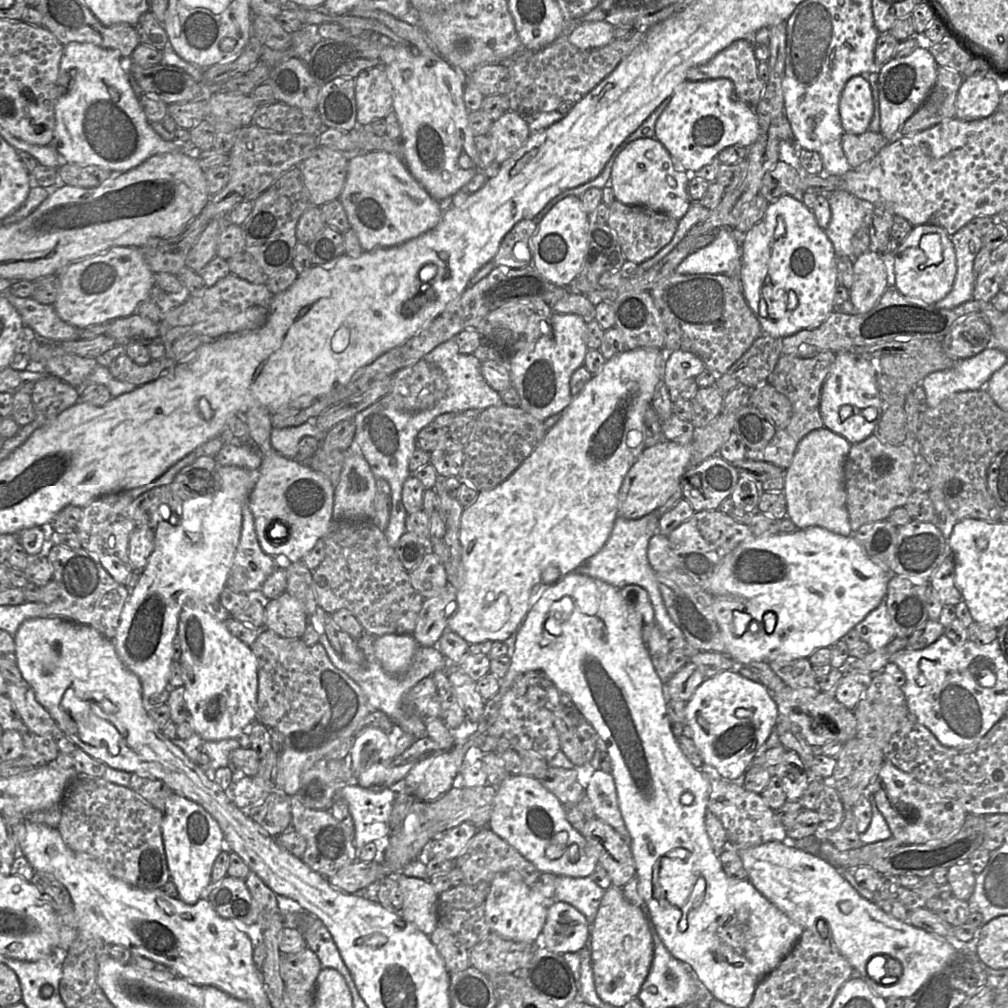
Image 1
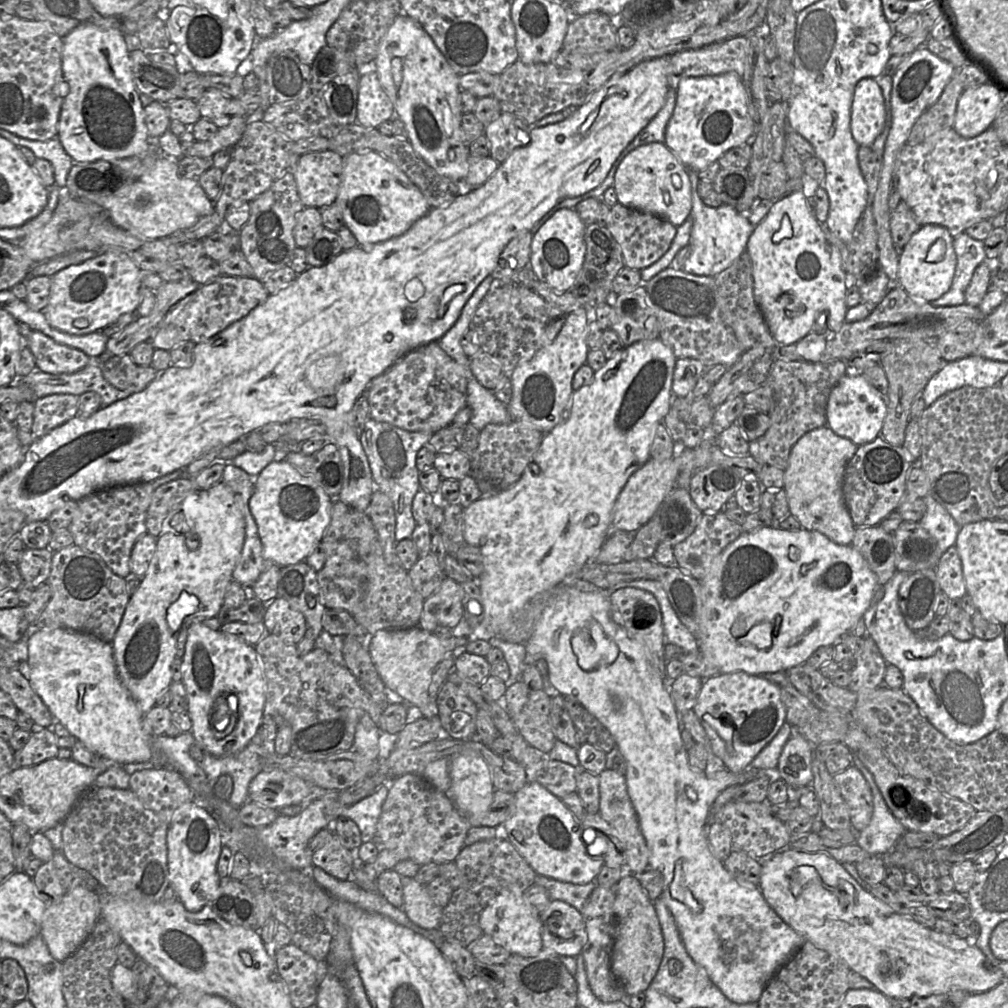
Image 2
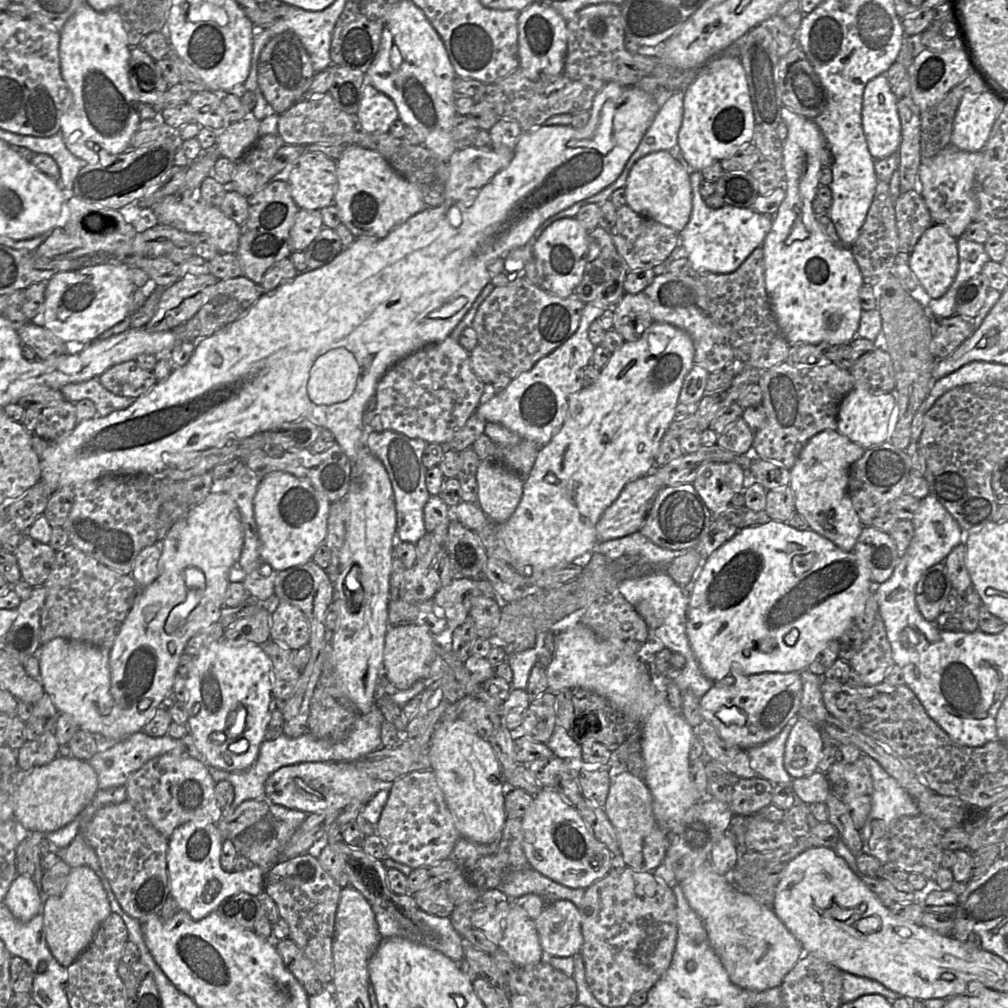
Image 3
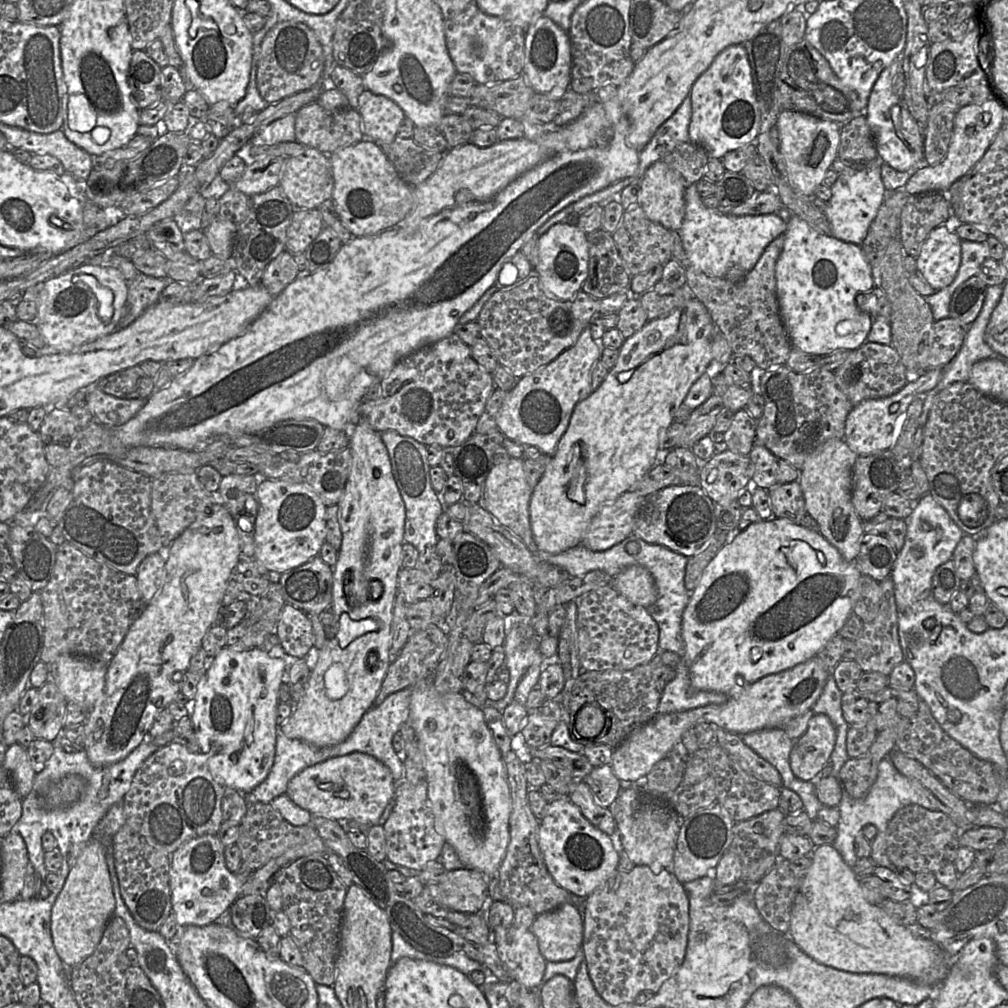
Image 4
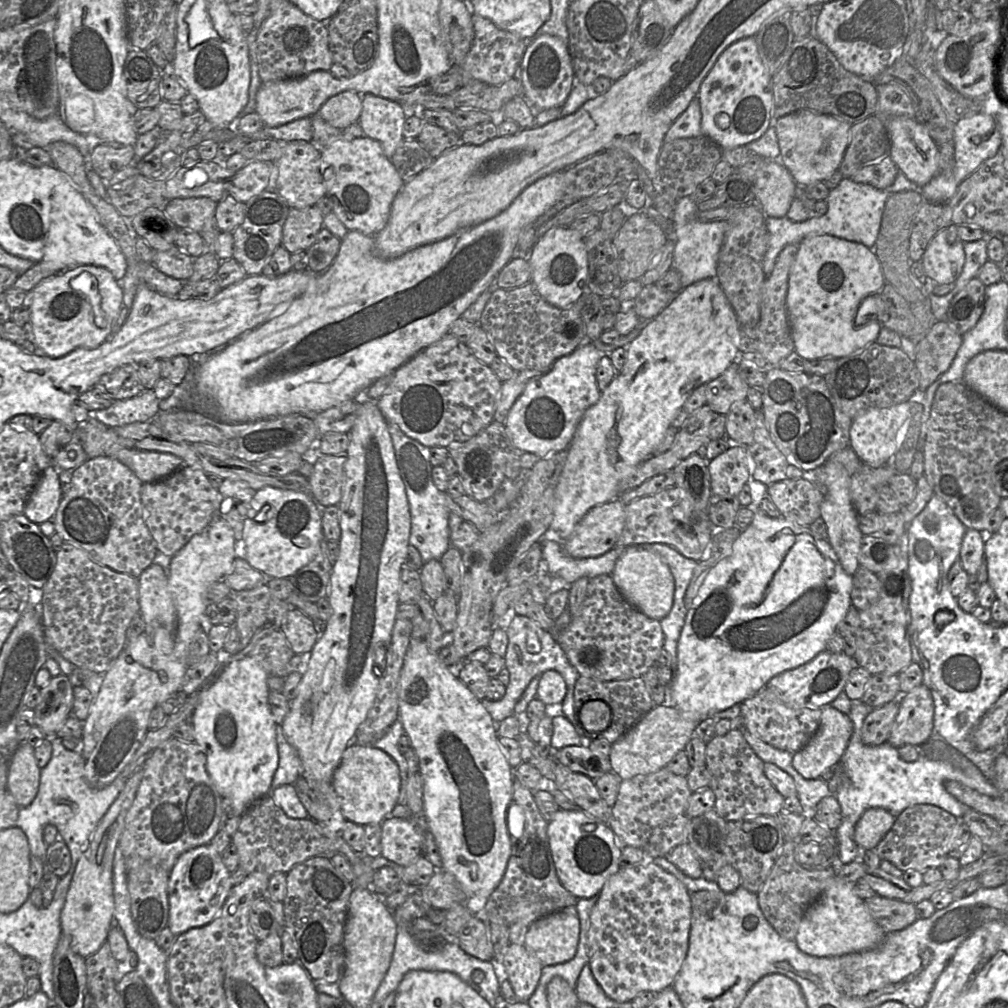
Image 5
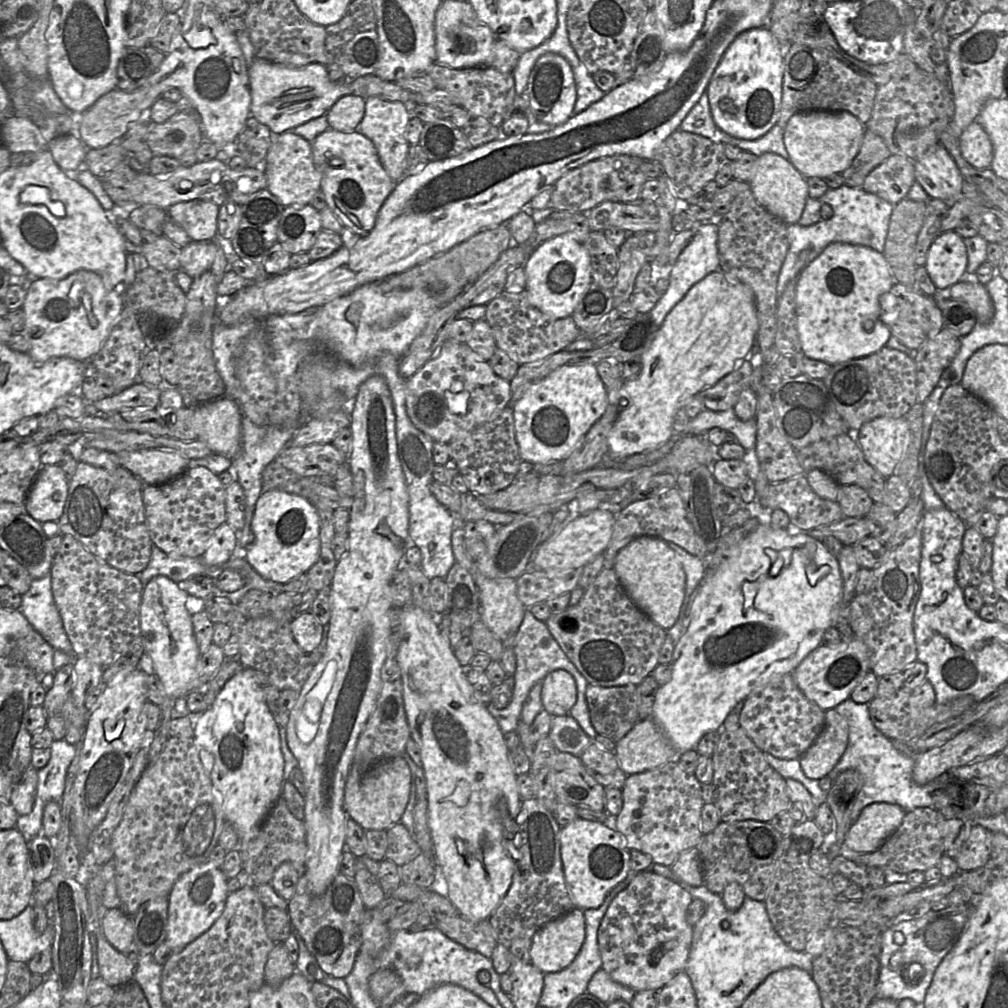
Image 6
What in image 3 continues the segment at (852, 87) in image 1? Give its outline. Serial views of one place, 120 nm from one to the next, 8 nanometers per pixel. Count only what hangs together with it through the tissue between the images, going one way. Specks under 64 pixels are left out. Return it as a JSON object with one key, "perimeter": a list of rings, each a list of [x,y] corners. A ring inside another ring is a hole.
{"perimeter":[[[885,74],[870,80],[863,93],[862,127],[874,159],[899,151],[902,134],[896,98]]]}

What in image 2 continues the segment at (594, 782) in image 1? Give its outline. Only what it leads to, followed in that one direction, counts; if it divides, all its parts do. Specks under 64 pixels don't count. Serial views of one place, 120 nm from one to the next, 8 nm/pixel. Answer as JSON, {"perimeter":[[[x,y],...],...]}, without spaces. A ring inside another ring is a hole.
{"perimeter":[[[603,770],[598,774],[600,809],[599,814],[614,829],[626,849],[626,869],[628,873],[639,875],[649,869],[650,852],[641,832],[639,820],[629,797],[625,775],[614,770]]]}

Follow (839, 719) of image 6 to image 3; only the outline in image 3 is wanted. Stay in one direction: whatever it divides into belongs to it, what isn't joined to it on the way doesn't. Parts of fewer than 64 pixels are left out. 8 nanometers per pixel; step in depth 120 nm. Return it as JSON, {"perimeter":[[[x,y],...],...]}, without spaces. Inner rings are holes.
{"perimeter":[[[799,717],[785,745],[783,765],[793,778],[812,775],[823,756],[823,739],[820,728],[804,717]]]}

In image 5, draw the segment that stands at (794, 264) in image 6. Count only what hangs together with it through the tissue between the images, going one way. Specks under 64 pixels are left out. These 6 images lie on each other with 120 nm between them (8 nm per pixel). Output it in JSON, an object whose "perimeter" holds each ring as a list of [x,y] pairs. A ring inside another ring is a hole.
{"perimeter":[[[843,178],[836,188],[830,190],[825,199],[827,212],[824,215],[810,216],[810,218],[801,222],[792,221],[786,216],[780,218],[766,217],[765,225],[769,235],[769,243],[762,263],[766,277],[771,274],[778,254],[786,245],[798,245],[809,236],[832,235],[873,248],[876,244],[884,207],[889,195],[890,193],[887,190],[877,189],[869,184],[857,183],[849,178]]]}

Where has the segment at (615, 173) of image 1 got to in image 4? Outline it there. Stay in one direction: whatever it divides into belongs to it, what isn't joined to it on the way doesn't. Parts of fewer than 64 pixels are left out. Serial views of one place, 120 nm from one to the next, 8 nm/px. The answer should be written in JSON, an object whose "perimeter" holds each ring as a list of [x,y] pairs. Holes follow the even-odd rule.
{"perimeter":[[[657,161],[640,181],[638,206],[653,222],[678,231],[685,214],[685,190],[679,174],[663,161]]]}

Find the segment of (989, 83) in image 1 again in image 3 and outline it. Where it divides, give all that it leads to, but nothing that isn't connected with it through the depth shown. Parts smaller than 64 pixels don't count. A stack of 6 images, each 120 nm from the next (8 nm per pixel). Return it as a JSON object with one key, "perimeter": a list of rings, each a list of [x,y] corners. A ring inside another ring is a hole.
{"perimeter":[[[987,91],[964,95],[954,118],[951,144],[962,151],[981,151],[1002,107]]]}

